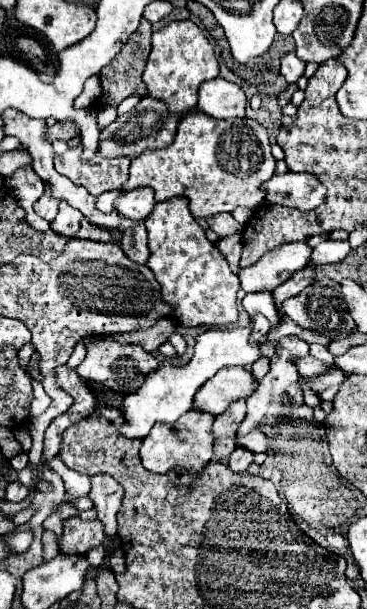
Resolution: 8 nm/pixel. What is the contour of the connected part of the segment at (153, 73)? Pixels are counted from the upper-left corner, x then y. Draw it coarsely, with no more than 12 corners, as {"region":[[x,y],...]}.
{"region":[[197,24],[153,32],[143,72],[149,96],[173,114],[195,108],[217,76],[215,50]]}

